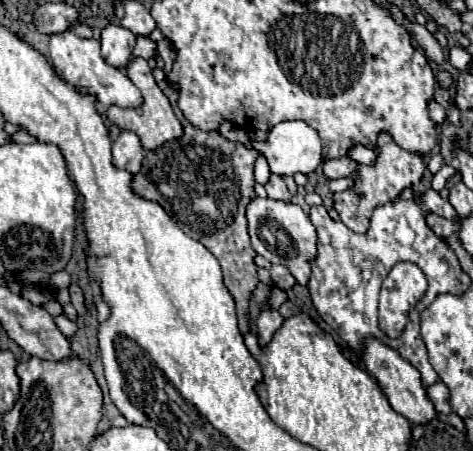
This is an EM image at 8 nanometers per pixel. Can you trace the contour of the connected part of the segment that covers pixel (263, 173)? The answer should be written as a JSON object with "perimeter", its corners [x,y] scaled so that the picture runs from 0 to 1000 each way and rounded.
{"perimeter":[[[543,344],[543,357],[539,357],[539,401],[552,410],[569,401],[569,366],[556,344]]]}

